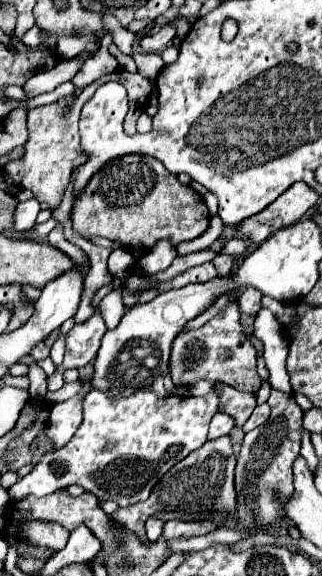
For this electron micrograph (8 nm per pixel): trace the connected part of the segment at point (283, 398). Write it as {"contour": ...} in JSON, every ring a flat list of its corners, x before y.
{"contour":[[272,390,268,404,272,414,266,424,246,432,242,450,236,464,236,500,238,500,238,526,242,530,260,530,278,524,284,514,284,504,290,500,292,486,292,464,300,456,302,442,302,408,296,404,292,394]]}

